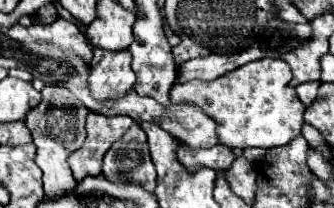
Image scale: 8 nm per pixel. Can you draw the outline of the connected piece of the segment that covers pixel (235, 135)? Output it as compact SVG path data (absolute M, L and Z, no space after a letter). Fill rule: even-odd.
M258 59L234 69L214 81L176 83L170 89L170 101L192 101L202 107L216 123L220 143L228 147L280 147L302 133L304 103L288 85L292 71L284 59Z

